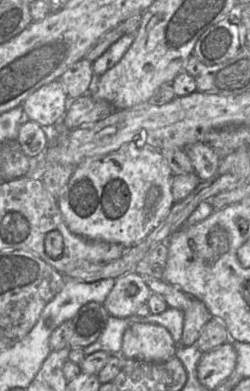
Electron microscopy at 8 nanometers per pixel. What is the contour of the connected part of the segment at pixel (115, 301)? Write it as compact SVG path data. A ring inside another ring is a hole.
M131 271L115 279L114 287L103 305L110 316L127 318L135 315L151 294L143 277Z

